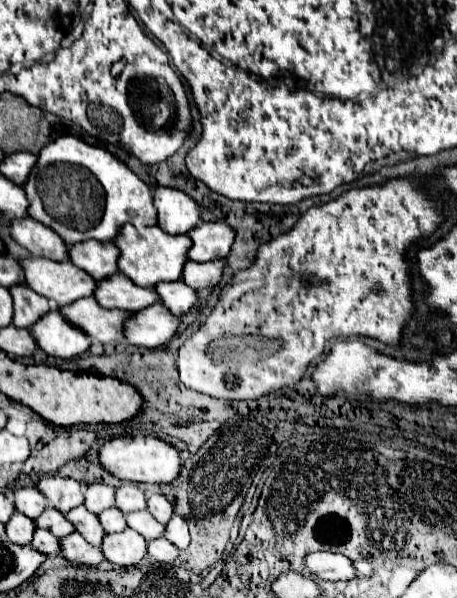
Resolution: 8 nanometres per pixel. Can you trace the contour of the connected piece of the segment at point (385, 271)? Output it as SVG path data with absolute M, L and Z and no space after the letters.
M392 179L386 181L384 185L376 185L376 187L364 187L364 189L350 189L346 193L342 193L338 199L312 207L308 209L300 221L288 231L278 235L276 239L272 239L270 243L260 245L258 253L256 253L256 261L248 267L248 269L240 269L232 281L222 289L220 301L218 305L210 311L210 315L206 317L204 327L200 327L198 331L194 331L178 349L178 359L176 359L176 369L180 375L180 381L188 387L194 389L198 393L216 397L216 399L258 399L262 395L272 393L272 389L280 389L284 385L294 385L302 379L306 367L310 361L314 361L318 355L322 355L324 345L328 339L332 337L340 337L342 333L356 333L356 335L368 335L372 339L378 339L386 345L396 347L400 343L400 333L404 327L404 321L408 319L410 311L412 311L412 301L410 301L410 283L408 283L408 263L404 259L406 249L416 243L422 235L422 231L430 229L432 225L438 225L440 219L440 205L422 195L420 189L416 189L414 183L410 183L408 179Z

